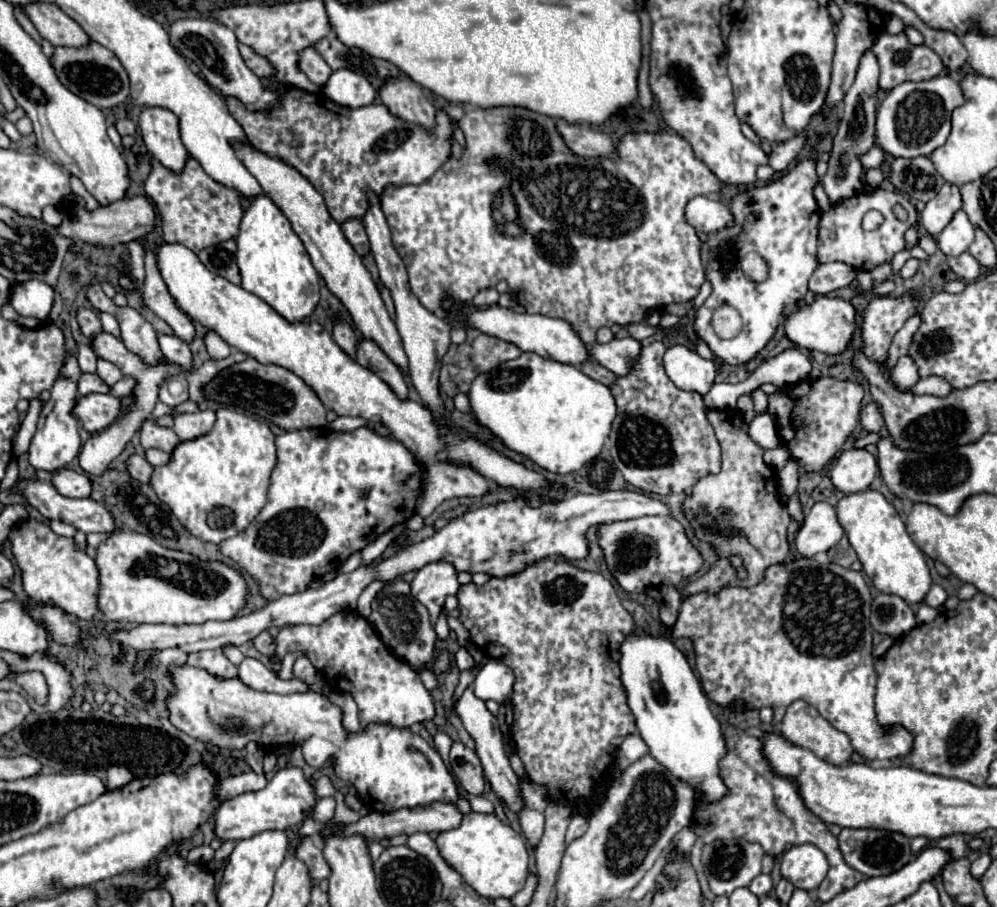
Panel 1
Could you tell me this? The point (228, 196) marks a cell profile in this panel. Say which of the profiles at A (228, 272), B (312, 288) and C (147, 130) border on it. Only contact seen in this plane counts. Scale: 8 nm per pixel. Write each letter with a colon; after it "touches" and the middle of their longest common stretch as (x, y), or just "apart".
A: touches (216, 243)
B: touches (238, 224)
C: touches (168, 167)

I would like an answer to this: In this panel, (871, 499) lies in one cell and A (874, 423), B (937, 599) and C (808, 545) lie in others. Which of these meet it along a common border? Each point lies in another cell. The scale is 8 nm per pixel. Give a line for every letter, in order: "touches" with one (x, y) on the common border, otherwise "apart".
A: apart
B: touches (926, 592)
C: touches (838, 520)

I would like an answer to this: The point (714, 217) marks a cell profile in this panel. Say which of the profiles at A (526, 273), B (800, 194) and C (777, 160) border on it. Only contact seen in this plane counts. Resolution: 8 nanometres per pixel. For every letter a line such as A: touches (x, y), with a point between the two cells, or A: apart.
A: touches (685, 209)
B: touches (725, 227)
C: apart

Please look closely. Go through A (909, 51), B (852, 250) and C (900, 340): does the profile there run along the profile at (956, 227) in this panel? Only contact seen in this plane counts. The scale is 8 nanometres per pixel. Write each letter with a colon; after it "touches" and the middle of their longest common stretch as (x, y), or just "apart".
A: apart
B: apart
C: apart

